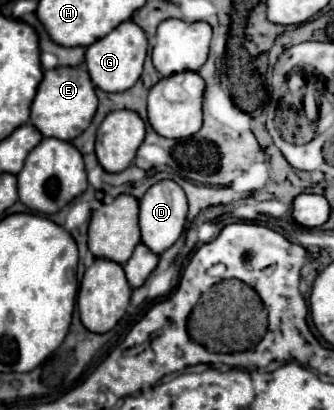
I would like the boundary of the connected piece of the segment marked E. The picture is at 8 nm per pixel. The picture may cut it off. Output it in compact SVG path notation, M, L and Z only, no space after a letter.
M86 65L46 69L44 79L38 85L38 93L32 101L30 123L44 137L56 137L56 139L62 139L62 141L72 141L90 125L90 121L96 113L96 105L98 105L96 89L94 89L94 83L88 75Z

